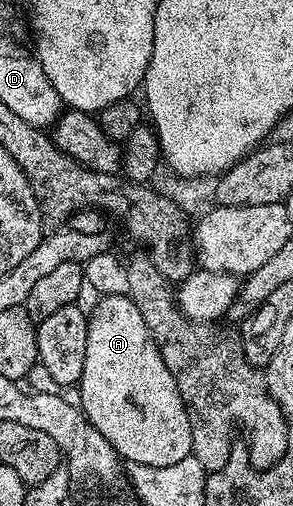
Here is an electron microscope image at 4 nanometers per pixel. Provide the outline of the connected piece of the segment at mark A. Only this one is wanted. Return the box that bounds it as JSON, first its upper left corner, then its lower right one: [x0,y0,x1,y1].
[79,295,192,466]

